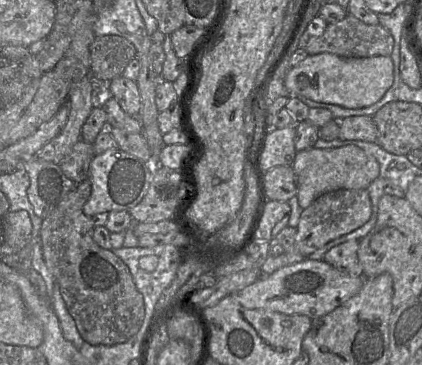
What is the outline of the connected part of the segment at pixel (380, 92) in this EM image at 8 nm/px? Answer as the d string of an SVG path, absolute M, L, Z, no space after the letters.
M323 52L308 55L291 67L285 77L290 96L306 97L316 102L344 108L364 108L378 102L392 86L394 66L390 56L341 57Z

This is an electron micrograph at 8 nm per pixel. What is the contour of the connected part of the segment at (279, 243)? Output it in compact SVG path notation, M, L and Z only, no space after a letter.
M284 227L269 243L266 261L261 267L262 275L270 275L276 270L305 258L296 248L295 236L297 227Z

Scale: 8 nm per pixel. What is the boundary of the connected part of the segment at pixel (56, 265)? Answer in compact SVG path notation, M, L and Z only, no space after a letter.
M88 178L77 183L72 191L42 220L38 240L43 258L57 282L69 314L75 321L82 339L92 345L112 346L128 341L142 326L145 306L142 294L137 290L128 266L112 250L100 247L93 240L95 224L83 212L84 204L91 195Z

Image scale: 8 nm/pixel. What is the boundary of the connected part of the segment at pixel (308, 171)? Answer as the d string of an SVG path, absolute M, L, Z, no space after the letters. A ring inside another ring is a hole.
M355 145L338 148L311 147L296 153L292 168L297 177L297 198L305 209L322 194L339 189L367 189L379 175L379 163L374 156Z

